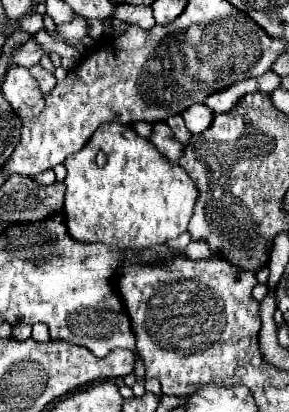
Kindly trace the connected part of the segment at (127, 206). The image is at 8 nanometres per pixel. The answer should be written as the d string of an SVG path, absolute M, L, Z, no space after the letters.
M102 124L86 146L70 154L64 160L68 170L66 176L66 200L64 200L64 216L68 232L78 242L104 242L128 250L144 250L166 244L172 238L178 238L186 232L188 220L194 210L194 202L198 198L196 186L190 176L176 162L164 160L146 138L140 138L132 126L124 124Z

